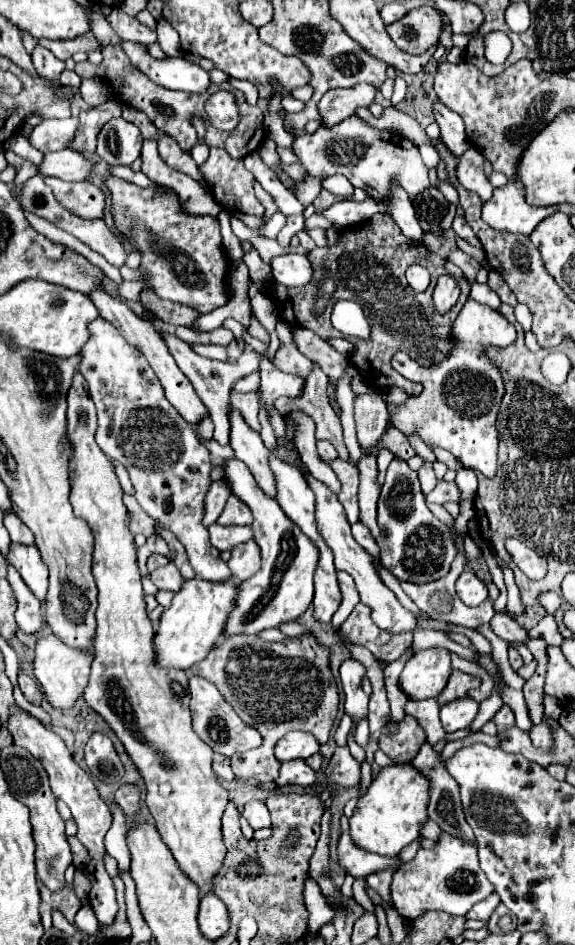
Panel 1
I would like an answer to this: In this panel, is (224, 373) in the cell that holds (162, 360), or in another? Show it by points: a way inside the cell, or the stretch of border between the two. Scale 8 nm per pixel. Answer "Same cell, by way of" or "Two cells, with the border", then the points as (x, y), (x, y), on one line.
Two cells, with the border (164, 341), (169, 352), (174, 356), (177, 366), (186, 374), (186, 379), (190, 380), (193, 387)

